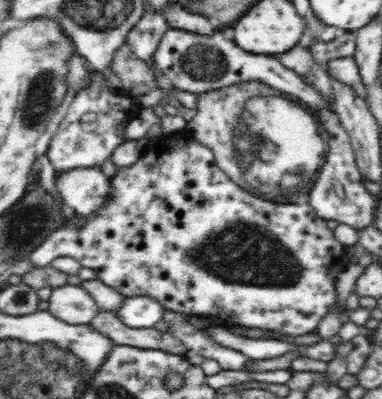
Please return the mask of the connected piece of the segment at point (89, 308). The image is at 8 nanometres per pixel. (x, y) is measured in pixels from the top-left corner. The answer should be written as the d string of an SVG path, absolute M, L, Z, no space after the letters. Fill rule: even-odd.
M69 285L52 289L48 309L58 319L68 324L90 325L101 308L92 295L80 285Z

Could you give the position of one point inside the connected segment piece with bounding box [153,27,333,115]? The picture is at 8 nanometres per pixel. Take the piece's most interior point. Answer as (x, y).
(188, 61)

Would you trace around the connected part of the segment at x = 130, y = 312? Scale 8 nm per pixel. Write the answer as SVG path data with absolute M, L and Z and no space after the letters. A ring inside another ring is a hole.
M147 296L125 297L117 318L131 328L154 327L164 319L164 306Z

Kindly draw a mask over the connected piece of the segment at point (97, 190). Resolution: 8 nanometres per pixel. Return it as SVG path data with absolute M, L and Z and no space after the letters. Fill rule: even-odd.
M73 168L62 175L56 172L55 179L56 189L61 194L63 204L81 216L92 216L100 206L106 204L106 198L110 197L110 179L98 168Z

